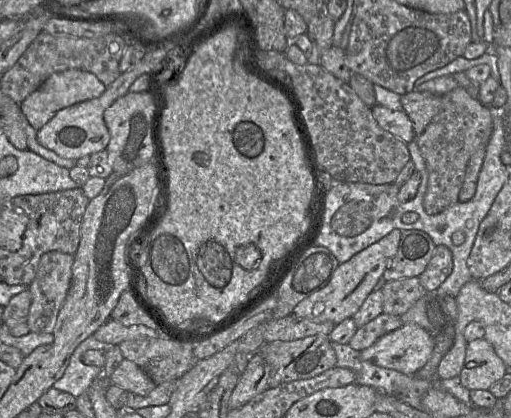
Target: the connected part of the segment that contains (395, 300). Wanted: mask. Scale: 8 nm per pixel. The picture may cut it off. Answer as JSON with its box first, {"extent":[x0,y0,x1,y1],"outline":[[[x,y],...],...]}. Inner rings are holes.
{"extent":[382,277,427,316],"outline":[[[419,277],[403,278],[386,282],[382,288],[383,313],[401,316],[406,313],[427,291]]]}

